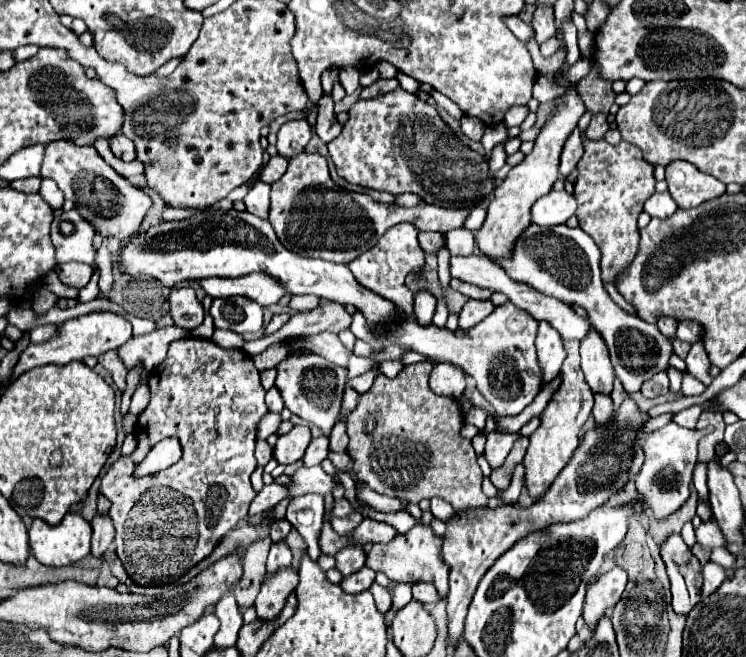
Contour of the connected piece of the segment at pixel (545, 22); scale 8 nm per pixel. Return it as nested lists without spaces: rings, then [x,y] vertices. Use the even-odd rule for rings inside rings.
[[[537,5],[537,11],[533,15],[533,29],[535,29],[535,39],[537,39],[539,45],[549,41],[557,33],[555,23],[553,23],[553,9],[551,7]]]

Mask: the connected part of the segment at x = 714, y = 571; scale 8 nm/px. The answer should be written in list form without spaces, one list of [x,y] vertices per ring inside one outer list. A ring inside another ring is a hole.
[[[713,561],[705,563],[705,565],[703,565],[703,587],[701,587],[703,597],[709,597],[711,593],[715,593],[717,587],[719,587],[725,579],[727,579],[727,575],[725,575],[725,569],[723,569],[721,565],[717,565],[717,563],[713,563]]]

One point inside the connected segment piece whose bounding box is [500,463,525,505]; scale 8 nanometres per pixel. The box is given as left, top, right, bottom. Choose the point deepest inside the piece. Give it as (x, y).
(511, 494)

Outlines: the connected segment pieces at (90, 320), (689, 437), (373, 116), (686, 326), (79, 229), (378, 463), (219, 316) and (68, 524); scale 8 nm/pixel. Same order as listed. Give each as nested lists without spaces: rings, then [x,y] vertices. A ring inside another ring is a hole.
[[[99,311],[99,313],[89,313],[89,315],[83,315],[79,319],[71,319],[71,321],[65,321],[61,325],[61,331],[57,337],[53,337],[51,341],[47,343],[41,343],[41,345],[35,345],[31,343],[19,357],[17,365],[13,367],[11,371],[11,381],[15,377],[19,377],[21,373],[33,369],[33,367],[39,367],[39,365],[47,365],[47,363],[55,363],[55,365],[65,365],[73,359],[83,359],[87,355],[93,355],[93,357],[99,357],[101,353],[105,351],[111,351],[111,349],[117,349],[121,347],[125,341],[131,339],[131,323],[121,317],[121,315],[115,315],[115,313],[107,313],[107,311]]]
[[[669,423],[647,435],[643,443],[645,463],[635,477],[637,493],[643,497],[649,513],[657,517],[667,517],[677,511],[689,497],[689,485],[693,481],[693,467],[697,463],[697,441],[701,439],[699,429],[687,429],[677,423]]]
[[[401,87],[353,103],[341,135],[327,147],[337,165],[337,173],[361,187],[389,191],[393,195],[409,191],[427,203],[451,209],[475,205],[493,191],[489,165],[481,155],[471,151],[451,133],[435,107],[419,101]]]
[[[679,321],[679,327],[677,327],[677,337],[681,341],[687,341],[687,343],[695,343],[701,339],[701,325],[697,325],[697,321]]]
[[[73,209],[67,213],[61,213],[51,223],[51,239],[57,251],[57,263],[69,263],[69,261],[81,261],[93,265],[95,249],[93,249],[93,227]],[[69,221],[73,223],[73,233],[65,235],[61,231],[61,223]]]
[[[419,361],[415,365],[405,365],[397,377],[387,379],[379,375],[373,387],[361,395],[357,407],[347,419],[349,447],[347,453],[353,459],[353,473],[365,481],[373,491],[397,499],[407,499],[419,503],[421,499],[439,497],[451,503],[459,513],[461,509],[487,507],[487,495],[481,491],[483,473],[477,465],[477,455],[469,439],[459,435],[463,425],[463,415],[459,401],[453,397],[439,397],[429,387],[429,375],[433,371],[431,361]]]
[[[247,297],[213,299],[211,315],[217,329],[231,329],[237,333],[263,329],[263,311]]]
[[[69,511],[59,525],[49,525],[43,519],[33,519],[31,529],[29,529],[29,541],[31,541],[31,553],[39,559],[43,565],[73,565],[85,555],[91,553],[91,537],[93,537],[93,527],[87,519],[83,519],[81,513]]]

